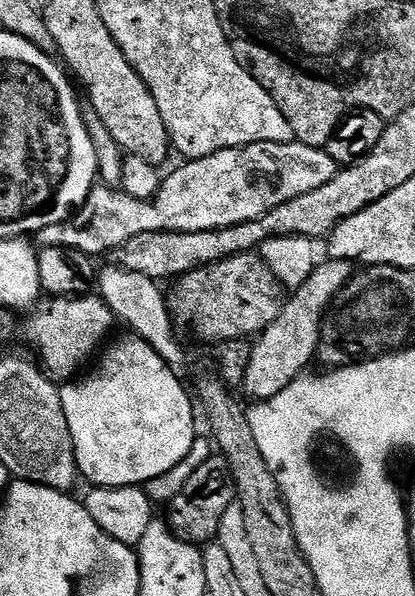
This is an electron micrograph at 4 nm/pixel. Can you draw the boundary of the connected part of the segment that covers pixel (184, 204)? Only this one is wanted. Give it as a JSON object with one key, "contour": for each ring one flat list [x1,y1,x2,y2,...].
{"contour":[[295,139,286,143,270,143,259,141,233,149,223,149,214,155,206,155,197,161,185,160,181,169,165,176,160,183,160,190,150,201,134,199,116,187,93,188,92,196,83,207,62,223,54,223,54,227,42,227,34,235,34,241,40,249,72,249,75,253,86,253,89,257,99,258,99,253,115,254,122,243,130,243,134,235,147,233,197,233,198,231,214,231,234,227,238,223,246,223,274,211,274,207,282,207,282,203,290,203,290,199,298,199,298,195,310,195,318,187,326,187,330,179,338,171,334,159,330,159,327,148,304,145]]}

